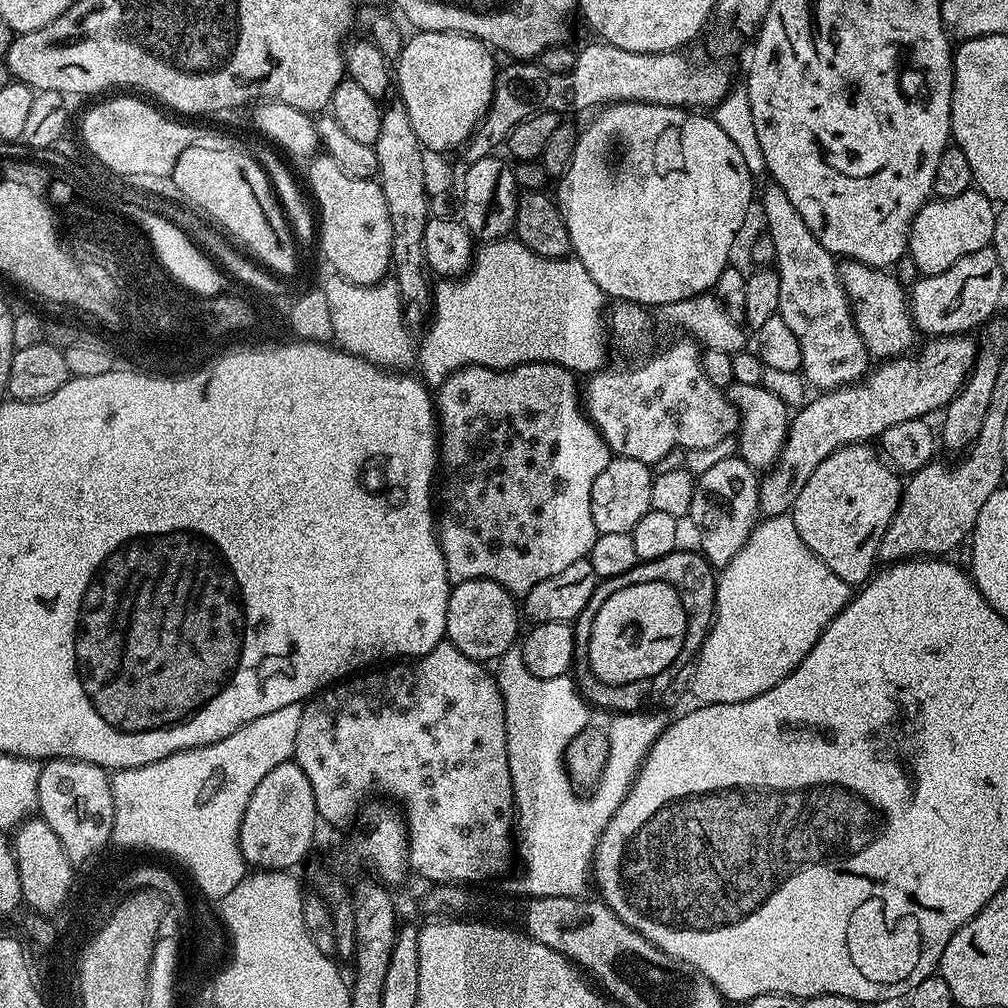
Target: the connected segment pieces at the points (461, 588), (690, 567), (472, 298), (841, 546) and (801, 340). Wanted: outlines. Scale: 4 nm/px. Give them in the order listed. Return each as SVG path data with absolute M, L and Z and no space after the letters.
M467 580L455 585L448 593L446 606L446 640L458 646L462 654L481 662L499 661L507 648L517 643L521 613L517 601L498 582L493 580Z
M680 548L662 558L640 561L635 564L625 574L616 575L614 578L600 580L590 596L590 601L586 604L582 613L576 616L573 621L574 634L574 658L572 659L572 677L575 681L580 679L580 644L584 644L584 672L592 672L589 666L589 646L590 632L593 630L594 617L601 608L603 602L610 598L611 594L616 594L626 586L636 586L641 582L666 582L676 576L676 552L680 555L680 588L676 593L688 592L688 604L682 604L686 611L687 630L686 636L692 636L692 620L712 620L715 616L716 604L716 581L717 577L712 565L707 559L697 551L690 552L688 548Z
M515 238L490 240L475 249L472 266L463 276L444 278L439 283L430 309L432 325L416 348L419 375L429 385L439 386L450 373L470 364L501 370L520 364L557 364L577 374L591 374L605 367L609 341L606 336L604 341L600 324L602 328L606 297L580 260L542 258Z
M867 443L848 444L830 454L830 458L810 474L791 506L790 515L798 534L802 534L802 542L806 542L842 582L860 586L877 567L879 542L898 510L901 489L901 477L885 463L875 447Z
M768 182L764 188L764 224L763 227L774 238L776 262L774 271L778 274L779 315L786 326L790 326L798 346L802 346L802 376L805 376L816 390L831 390L855 384L864 379L870 368L870 357L862 338L856 329L853 305L844 292L844 281L840 278L837 257L827 252L814 238L810 226L802 222L802 214L794 210L794 202L786 198L786 190L775 182Z

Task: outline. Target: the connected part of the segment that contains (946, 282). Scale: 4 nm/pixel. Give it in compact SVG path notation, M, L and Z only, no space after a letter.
M990 246L958 258L950 270L942 274L920 276L917 284L910 288L912 323L917 331L928 338L959 336L971 333L971 328L979 329L997 315L996 307L1004 296L1006 277L998 262L998 254Z

